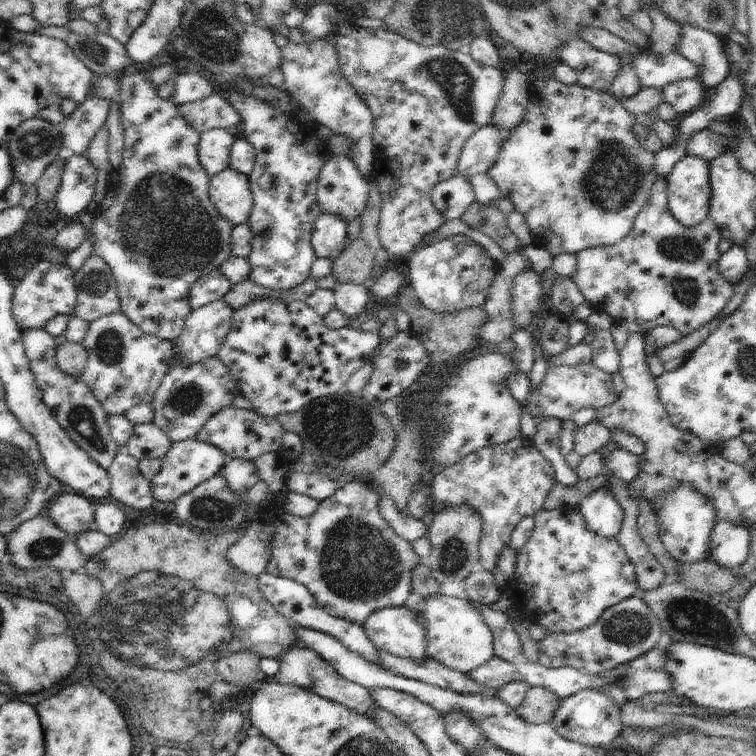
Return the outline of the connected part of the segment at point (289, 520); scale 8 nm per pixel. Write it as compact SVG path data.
M350 482L346 483L342 488L339 488L332 496L324 499L316 512L312 513L312 516L297 517L287 513L282 506L272 506L271 504L265 509L260 510L256 515L256 520L260 520L262 523L270 523L275 528L273 551L270 562L268 563L266 573L272 576L285 577L286 579L292 579L300 584L306 585L306 588L310 591L310 594L314 597L314 600L333 617L341 619L347 619L353 623L363 626L365 618L368 618L369 614L376 612L377 610L386 607L404 607L406 600L408 600L408 594L411 593L412 573L417 565L421 564L421 556L416 554L413 544L408 542L405 538L398 536L396 531L388 524L387 520L381 515L380 506L381 494L376 491L371 485L366 483Z

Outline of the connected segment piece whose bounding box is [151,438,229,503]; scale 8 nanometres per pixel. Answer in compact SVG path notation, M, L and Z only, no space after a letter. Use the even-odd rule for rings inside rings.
M196 438L172 443L170 450L163 458L163 467L151 480L152 494L160 502L175 503L178 498L196 488L201 482L219 474L228 459L221 448Z

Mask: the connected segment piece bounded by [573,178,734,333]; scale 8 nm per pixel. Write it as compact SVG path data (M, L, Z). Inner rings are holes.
M656 179L648 200L635 216L630 232L620 242L584 249L577 254L577 273L573 281L584 298L592 303L596 312L609 314L615 324L621 324L630 333L668 324L684 331L704 326L721 314L734 294L734 285L718 272L721 257L718 247L722 239L718 227L709 216L693 227L676 220L667 205L667 183L667 179Z

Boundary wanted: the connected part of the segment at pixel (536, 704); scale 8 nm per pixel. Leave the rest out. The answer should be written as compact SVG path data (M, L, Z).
M529 687L524 700L514 710L524 720L540 725L552 720L559 707L559 701L559 696L555 695L550 689Z

